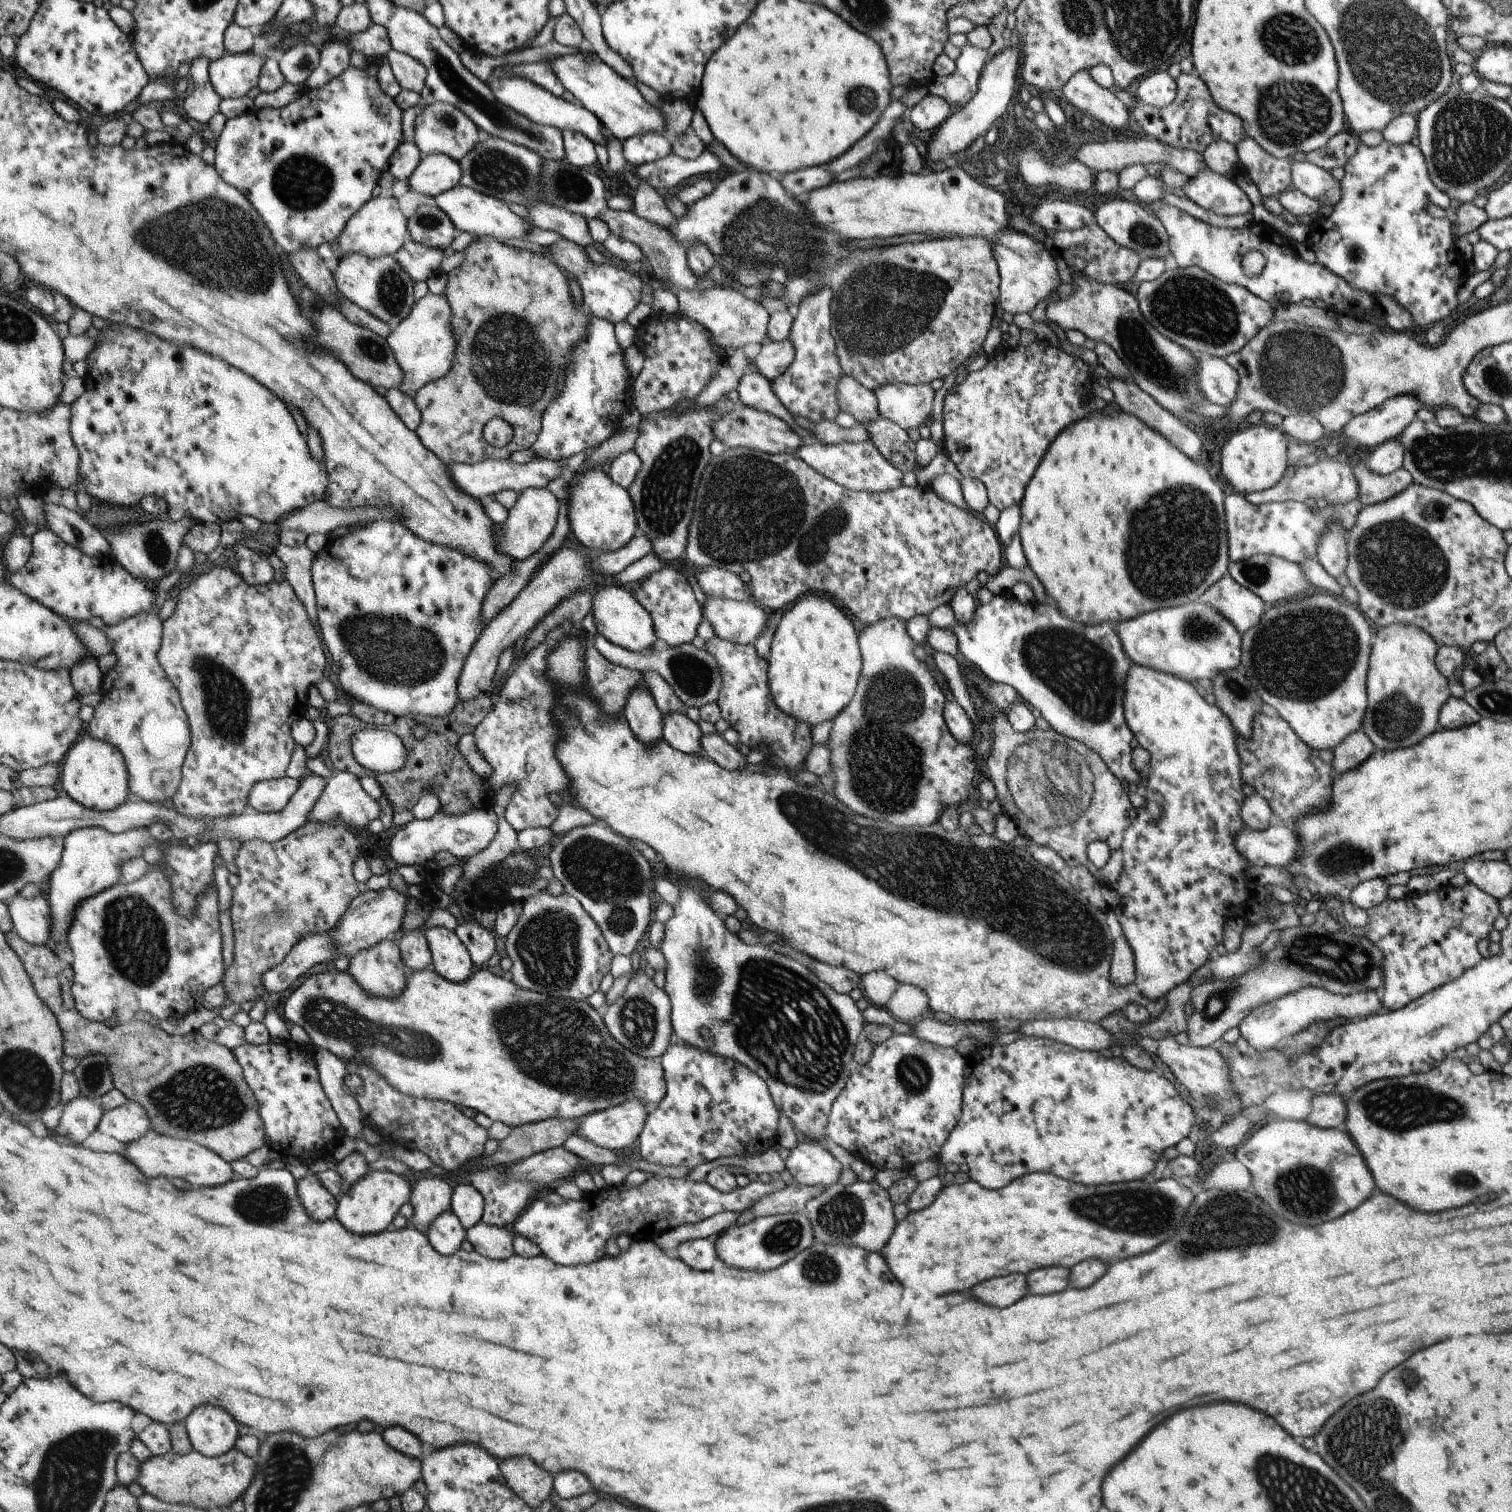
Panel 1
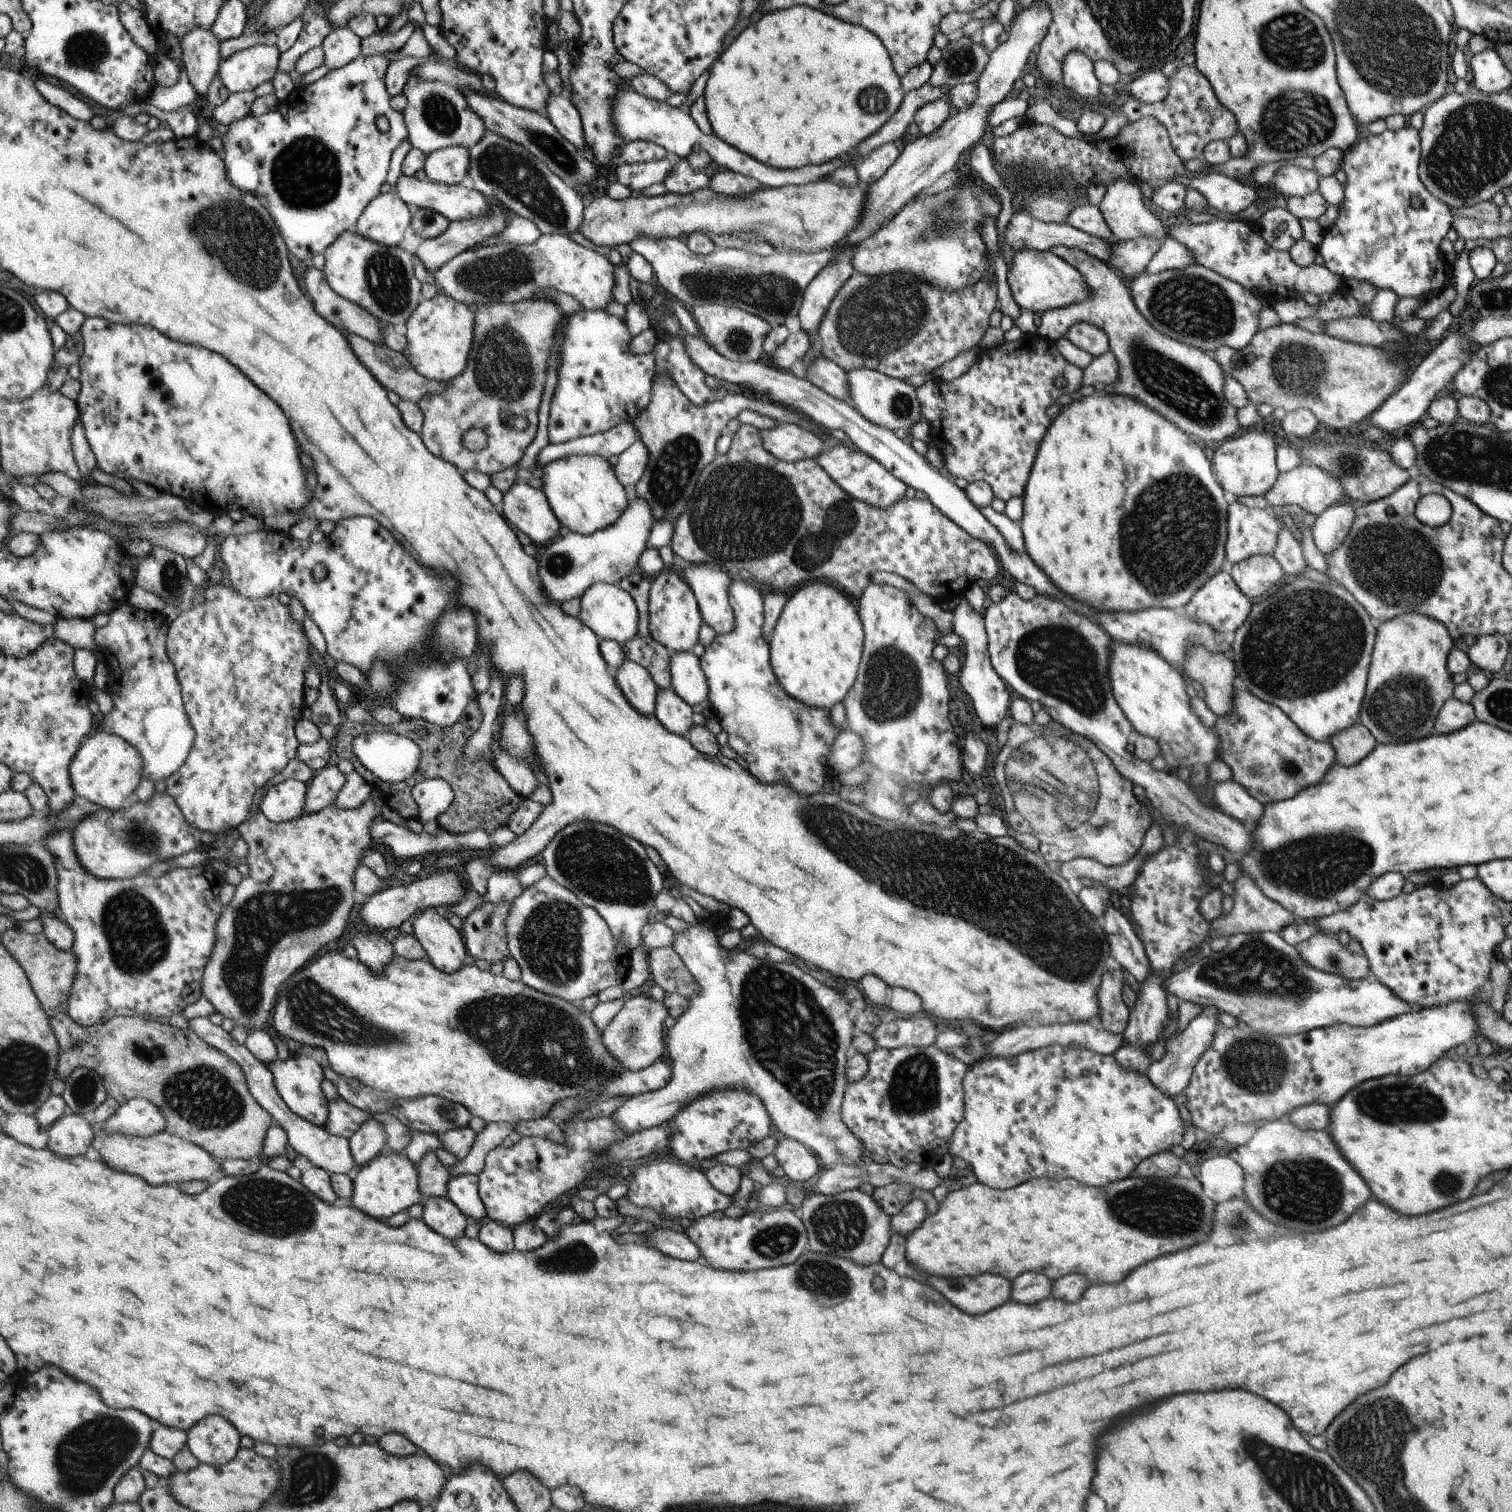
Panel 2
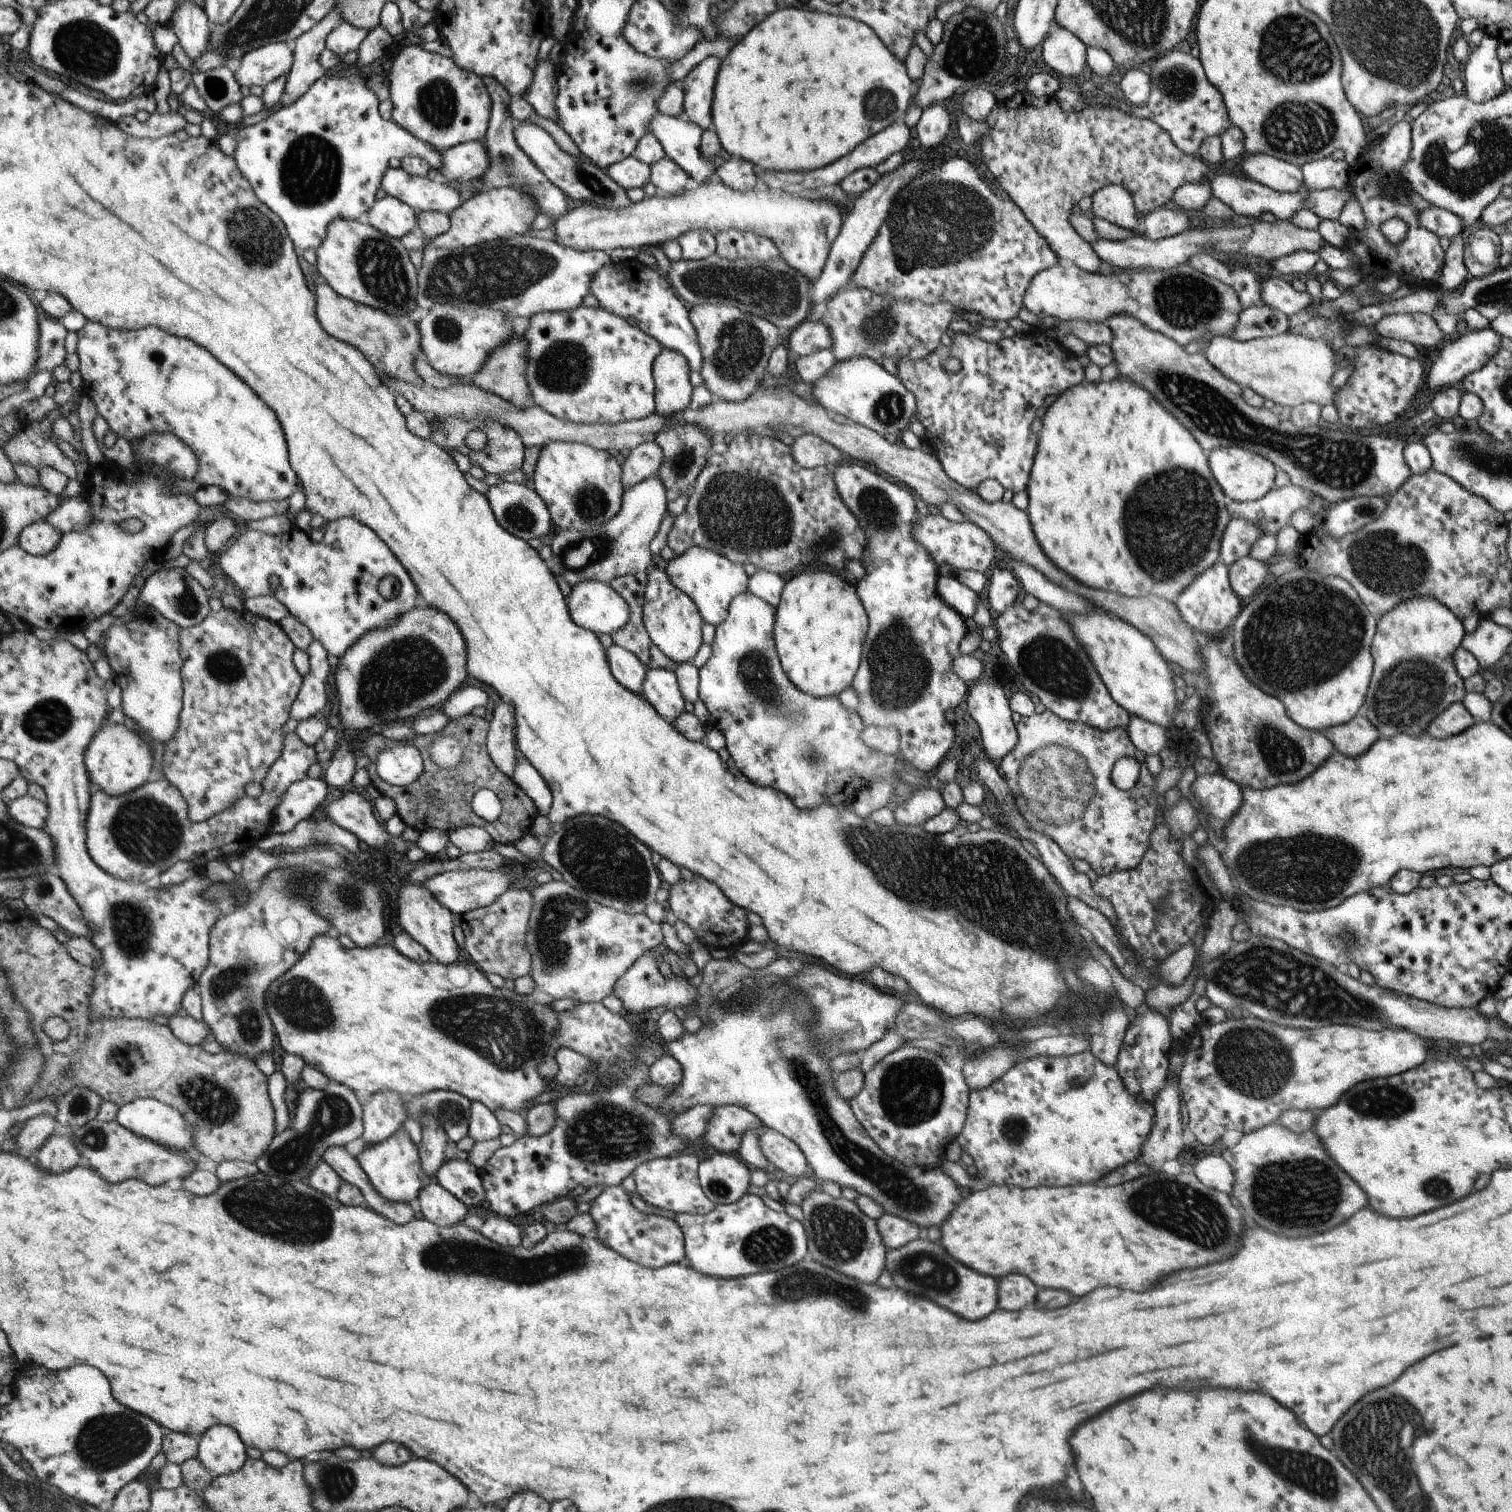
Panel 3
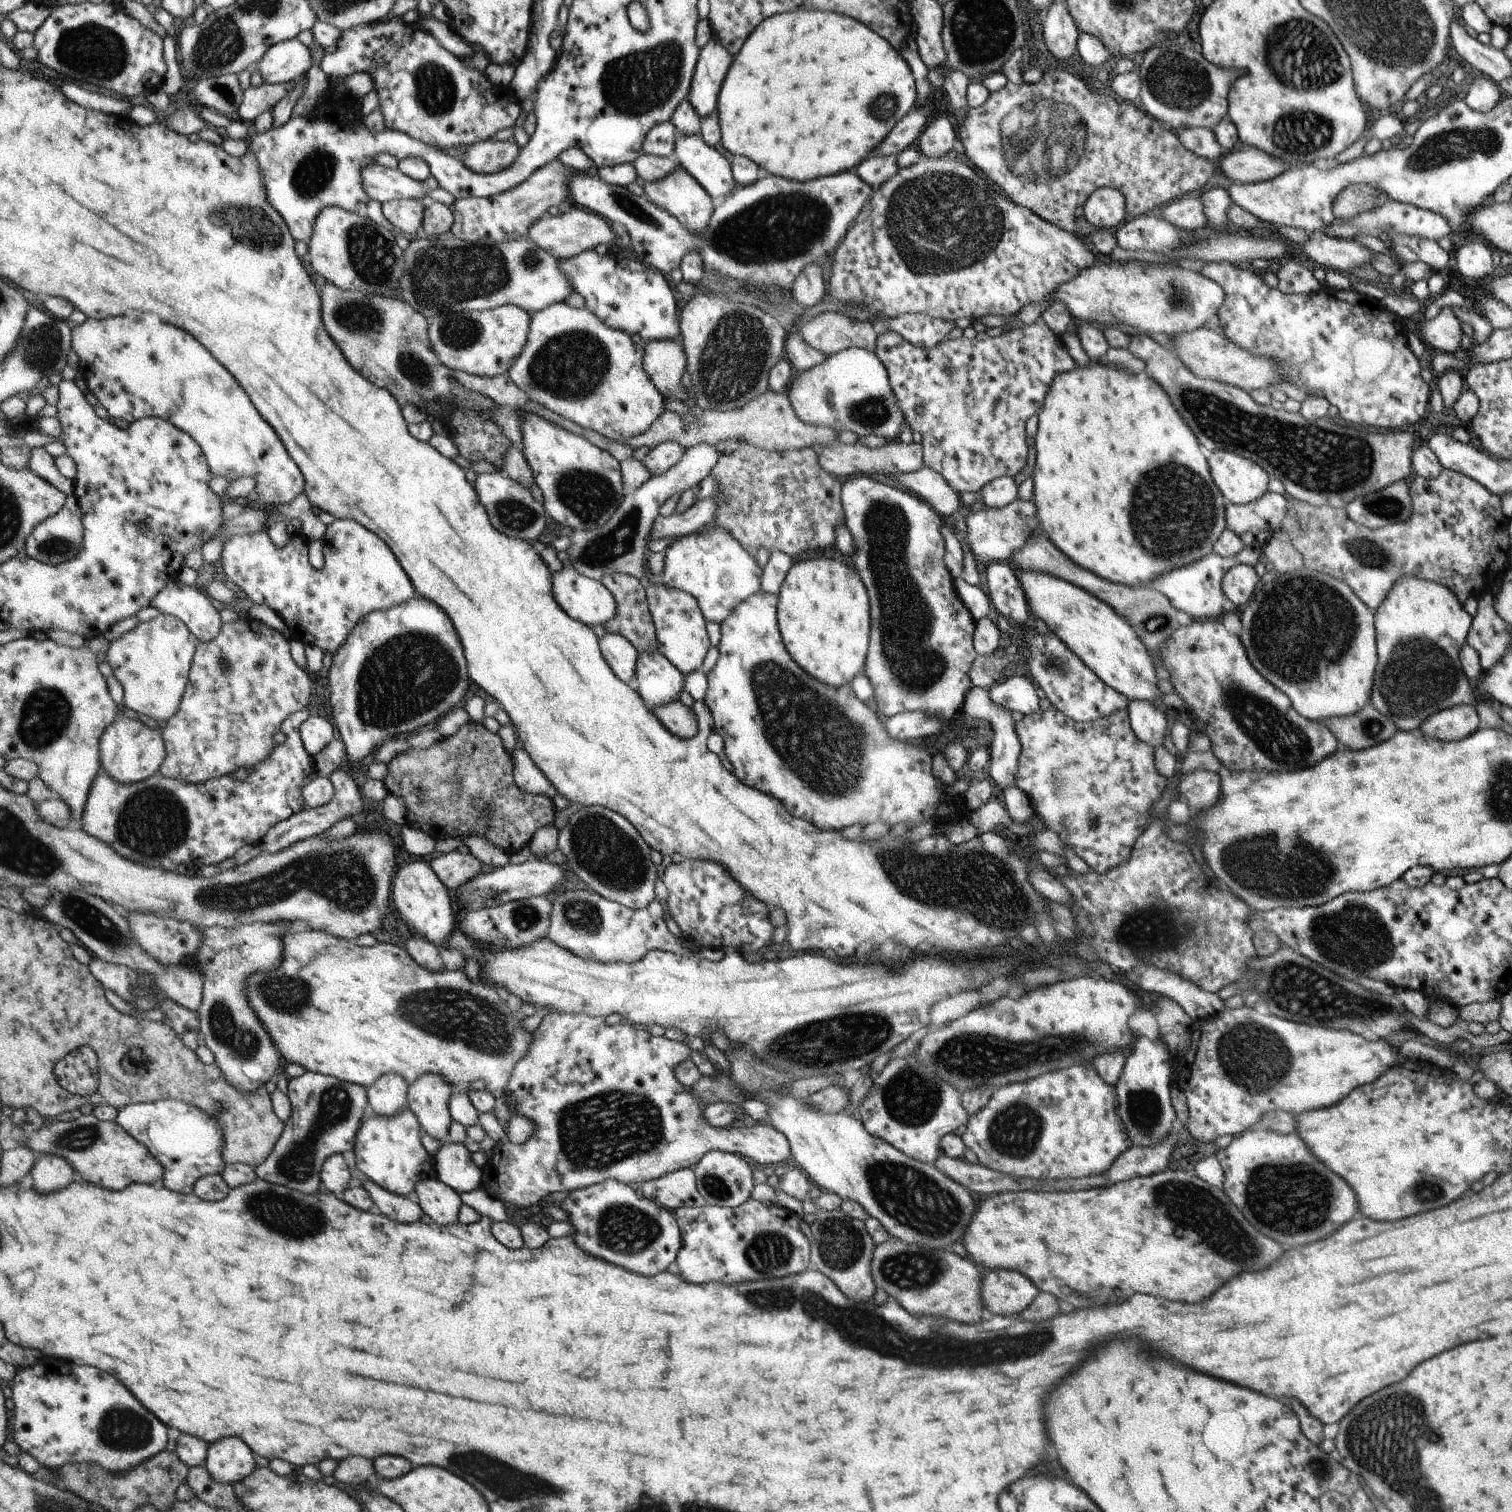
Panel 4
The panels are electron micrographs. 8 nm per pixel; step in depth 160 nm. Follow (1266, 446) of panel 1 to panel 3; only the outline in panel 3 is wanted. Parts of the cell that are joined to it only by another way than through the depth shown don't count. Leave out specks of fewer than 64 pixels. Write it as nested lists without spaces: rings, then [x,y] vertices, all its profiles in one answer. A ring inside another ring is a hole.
[[[1218,447],[1210,456],[1209,467],[1226,498],[1232,501],[1255,501],[1275,488],[1274,476],[1279,472],[1263,456],[1240,447]]]

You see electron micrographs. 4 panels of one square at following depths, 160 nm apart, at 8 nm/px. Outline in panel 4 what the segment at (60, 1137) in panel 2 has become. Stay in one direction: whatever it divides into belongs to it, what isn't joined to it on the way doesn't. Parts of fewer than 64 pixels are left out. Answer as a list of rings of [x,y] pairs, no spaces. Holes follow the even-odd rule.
[[[42,1155],[31,1168],[32,1188],[40,1194],[52,1194],[68,1188],[74,1178],[75,1170],[63,1158]]]

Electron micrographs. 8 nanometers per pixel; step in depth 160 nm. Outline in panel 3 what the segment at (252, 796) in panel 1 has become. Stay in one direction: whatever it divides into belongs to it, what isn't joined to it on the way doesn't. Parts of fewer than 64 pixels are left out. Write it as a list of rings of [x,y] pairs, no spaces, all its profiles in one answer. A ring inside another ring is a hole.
[[[323,778],[304,780],[292,784],[281,804],[273,812],[271,832],[287,833],[301,820],[312,817],[312,813],[326,800],[328,785]]]

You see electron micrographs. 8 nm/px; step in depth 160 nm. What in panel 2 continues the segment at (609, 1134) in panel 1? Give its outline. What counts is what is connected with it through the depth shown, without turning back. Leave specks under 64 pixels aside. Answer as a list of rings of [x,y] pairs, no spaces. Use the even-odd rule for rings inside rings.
[[[700,921],[696,926],[690,925],[688,932],[675,934],[673,949],[702,987],[702,995],[688,999],[688,1010],[666,1031],[667,1059],[673,1069],[671,1081],[663,1089],[634,1095],[616,1109],[612,1118],[630,1136],[668,1123],[701,1096],[725,1089],[748,1091],[760,1097],[773,1121],[775,1132],[801,1142],[818,1158],[823,1168],[860,1166],[865,1146],[842,1118],[845,1091],[849,1084],[844,1068],[852,1038],[848,1004],[829,986],[820,986],[816,978],[802,972],[796,965],[786,961],[766,962],[737,949],[725,950],[718,945],[718,937]]]

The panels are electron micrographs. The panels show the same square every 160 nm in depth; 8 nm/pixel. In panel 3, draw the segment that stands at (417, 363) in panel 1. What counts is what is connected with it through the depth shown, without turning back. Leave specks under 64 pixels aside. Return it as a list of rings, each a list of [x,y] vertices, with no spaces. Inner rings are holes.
[[[436,302],[432,309],[417,316],[421,332],[423,356],[438,371],[460,379],[472,378],[485,366],[490,354],[513,338],[515,332],[512,317],[505,312],[480,306],[476,309],[463,309],[457,306],[441,305]]]

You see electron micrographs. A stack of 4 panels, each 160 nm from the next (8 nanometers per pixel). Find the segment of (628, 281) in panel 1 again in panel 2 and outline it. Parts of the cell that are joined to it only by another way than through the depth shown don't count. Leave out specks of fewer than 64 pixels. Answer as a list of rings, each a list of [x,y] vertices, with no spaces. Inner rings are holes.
[[[541,234],[532,244],[494,241],[480,244],[446,264],[432,276],[439,291],[476,311],[480,304],[516,304],[522,301],[544,300],[554,303],[562,315],[581,311],[604,310],[613,301],[614,268],[608,256],[572,241],[568,235]]]

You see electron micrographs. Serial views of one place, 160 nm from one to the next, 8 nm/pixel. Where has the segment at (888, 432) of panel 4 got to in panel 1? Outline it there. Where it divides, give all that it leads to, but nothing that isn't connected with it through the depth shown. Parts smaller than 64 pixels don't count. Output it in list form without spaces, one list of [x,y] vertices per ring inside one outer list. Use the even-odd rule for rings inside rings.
[[[888,384],[873,392],[882,417],[906,431],[918,429],[931,418],[934,390],[929,385]]]

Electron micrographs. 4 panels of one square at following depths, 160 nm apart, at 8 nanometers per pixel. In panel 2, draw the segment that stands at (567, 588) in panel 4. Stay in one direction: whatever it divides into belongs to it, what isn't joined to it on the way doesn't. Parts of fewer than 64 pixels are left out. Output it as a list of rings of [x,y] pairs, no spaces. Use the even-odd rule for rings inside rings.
[[[594,583],[579,598],[581,609],[579,618],[589,626],[600,639],[616,640],[623,645],[637,635],[640,613],[633,595],[619,585]]]

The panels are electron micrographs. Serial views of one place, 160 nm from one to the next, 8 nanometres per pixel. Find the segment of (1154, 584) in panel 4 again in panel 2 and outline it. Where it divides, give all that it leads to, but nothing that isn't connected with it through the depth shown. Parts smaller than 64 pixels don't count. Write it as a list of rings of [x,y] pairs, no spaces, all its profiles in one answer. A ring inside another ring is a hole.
[[[1220,570],[1195,592],[1188,604],[1185,604],[1185,609],[1187,617],[1194,622],[1211,626],[1216,632],[1234,632],[1246,620],[1252,605],[1236,586],[1231,574]]]

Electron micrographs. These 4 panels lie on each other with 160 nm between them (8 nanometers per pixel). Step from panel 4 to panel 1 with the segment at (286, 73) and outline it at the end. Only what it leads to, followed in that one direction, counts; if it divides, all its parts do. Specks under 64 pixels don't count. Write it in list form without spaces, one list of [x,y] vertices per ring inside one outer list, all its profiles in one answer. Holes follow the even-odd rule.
[[[226,54],[208,66],[208,80],[221,99],[238,99],[247,96],[261,77],[264,56],[246,54]]]

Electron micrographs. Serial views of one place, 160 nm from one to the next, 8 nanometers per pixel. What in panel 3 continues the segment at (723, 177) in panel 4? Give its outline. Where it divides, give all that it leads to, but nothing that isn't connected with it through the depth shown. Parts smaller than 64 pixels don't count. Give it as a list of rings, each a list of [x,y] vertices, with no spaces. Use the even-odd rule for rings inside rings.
[[[659,112],[651,123],[650,131],[659,138],[667,157],[700,185],[718,172],[712,158],[702,152],[704,129],[701,125]]]

